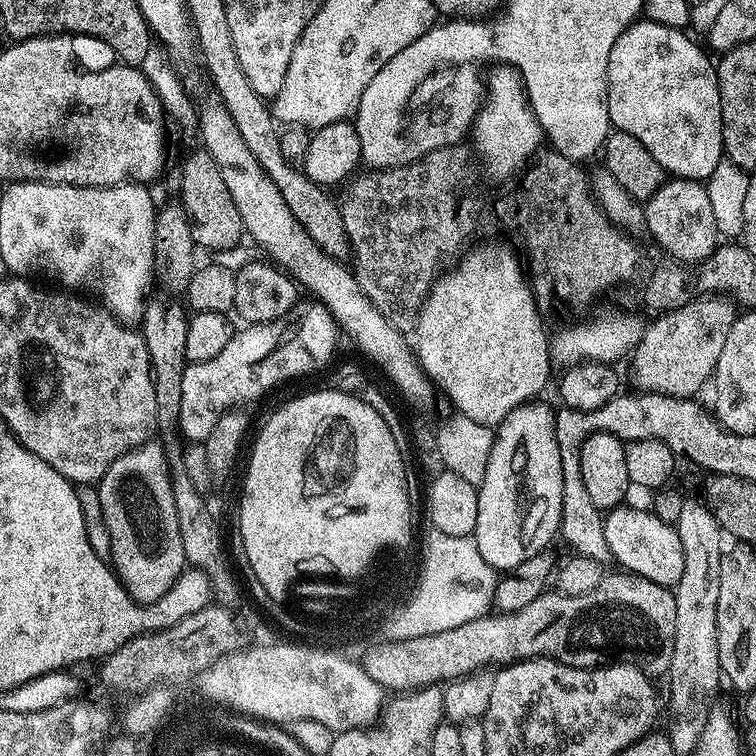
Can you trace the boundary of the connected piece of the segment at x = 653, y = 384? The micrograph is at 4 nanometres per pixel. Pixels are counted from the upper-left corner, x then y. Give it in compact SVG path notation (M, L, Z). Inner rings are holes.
M709 294L699 300L692 300L686 306L669 308L661 311L660 316L652 325L645 327L639 333L636 347L630 353L632 360L632 380L637 384L640 392L666 394L679 400L695 397L696 391L704 383L713 379L716 363L722 354L722 346L726 342L726 334L730 326L736 321L738 308L731 299L721 298L716 294Z

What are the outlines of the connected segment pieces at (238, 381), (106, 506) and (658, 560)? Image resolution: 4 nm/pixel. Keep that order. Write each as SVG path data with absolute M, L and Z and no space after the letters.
M315 298L301 299L276 320L265 324L250 324L233 331L230 342L209 360L189 363L182 374L182 410L179 425L185 433L196 432L195 439L204 441L214 430L214 422L226 412L239 409L259 396L264 396L275 384L316 372L328 364L336 352L338 329L336 320L326 305Z
M149 442L141 448L122 454L122 458L115 460L110 470L106 470L106 474L98 482L98 487L102 502L102 518L108 531L111 567L133 600L140 604L154 602L174 586L175 580L186 568L178 514L174 510L172 479L164 457L164 445Z
M628 507L613 508L604 516L606 546L610 546L612 560L620 563L617 565L625 572L658 582L663 588L672 588L682 578L682 566L686 566L682 538L671 523L663 521L652 510L643 512L640 508Z

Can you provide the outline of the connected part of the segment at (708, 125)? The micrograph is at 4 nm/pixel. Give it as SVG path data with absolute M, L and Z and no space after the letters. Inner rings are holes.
M643 18L618 34L618 42L614 42L608 59L608 123L615 131L634 134L654 154L665 173L681 180L704 182L725 159L720 87L713 57L703 47L700 49L688 34Z

